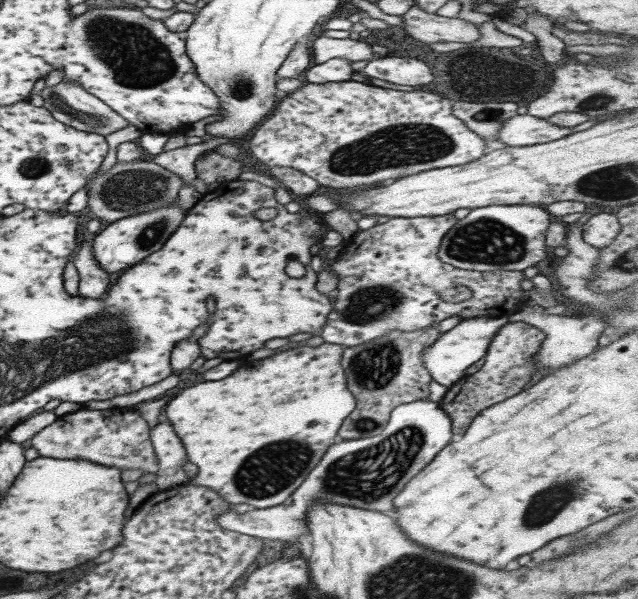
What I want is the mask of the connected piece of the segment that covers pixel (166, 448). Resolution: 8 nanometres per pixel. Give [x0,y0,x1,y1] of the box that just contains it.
[148,422,188,491]

